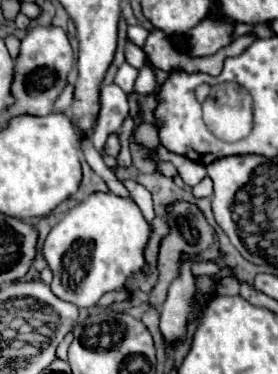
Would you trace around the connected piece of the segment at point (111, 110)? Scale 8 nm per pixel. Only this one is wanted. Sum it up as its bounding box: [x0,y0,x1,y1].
[92,85,128,168]

